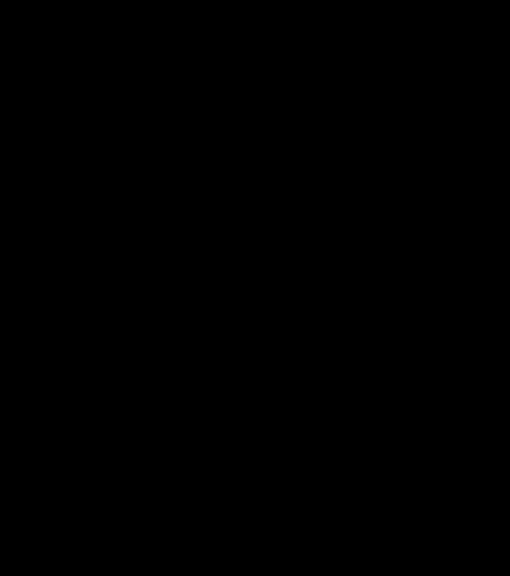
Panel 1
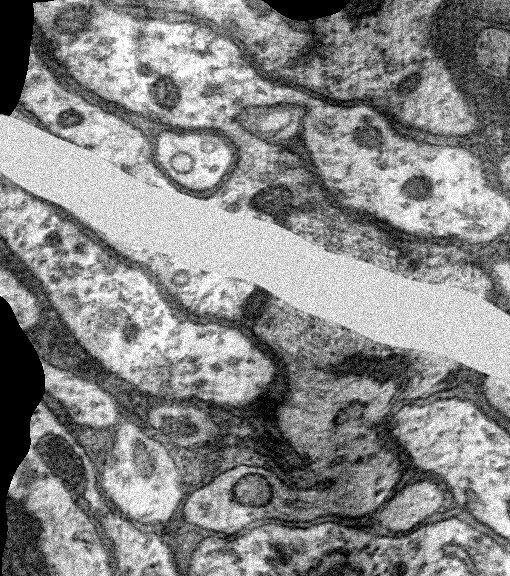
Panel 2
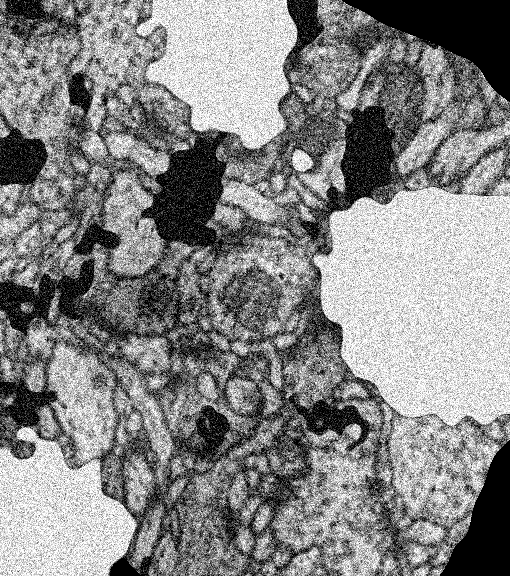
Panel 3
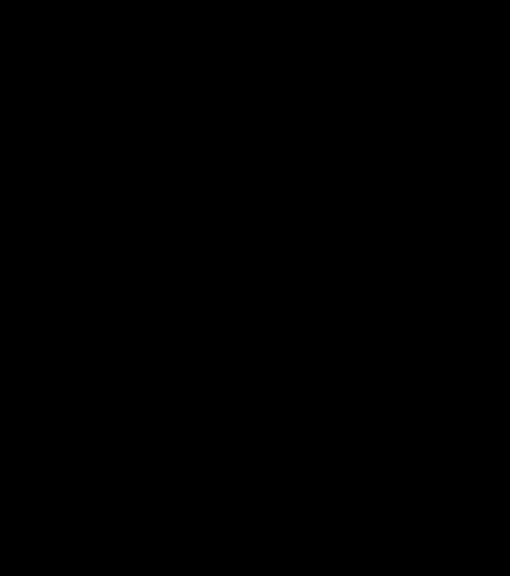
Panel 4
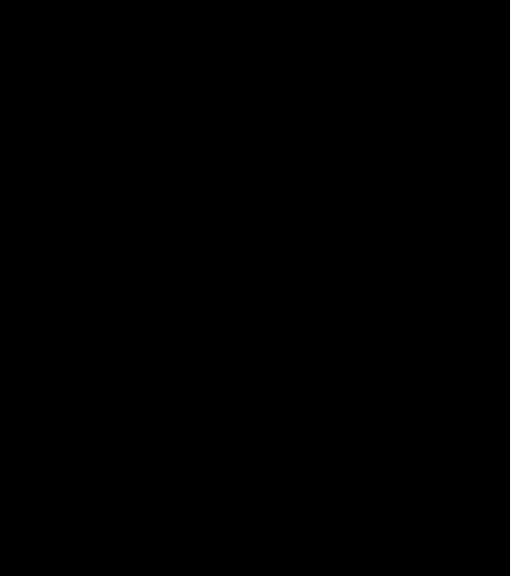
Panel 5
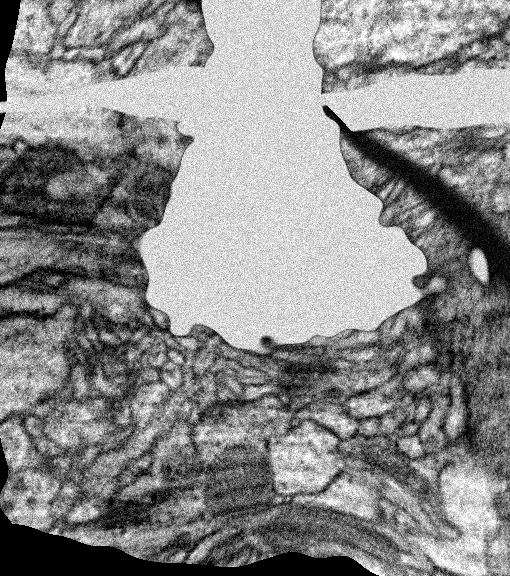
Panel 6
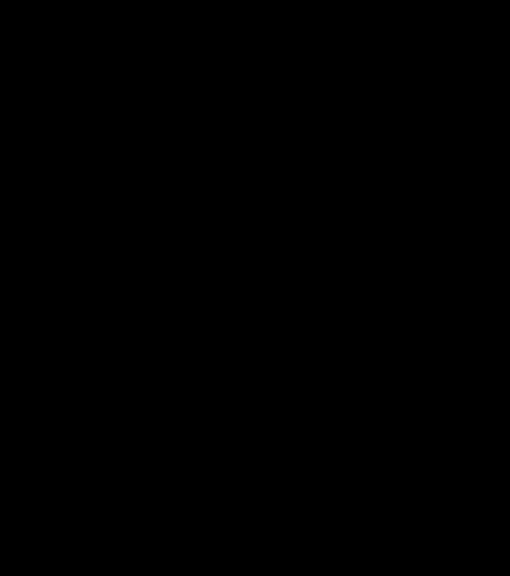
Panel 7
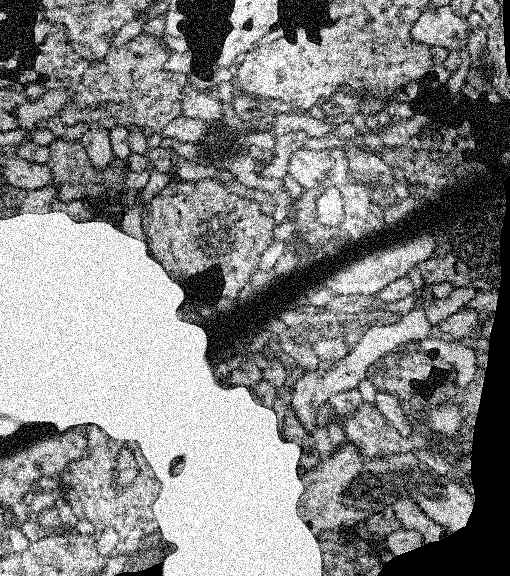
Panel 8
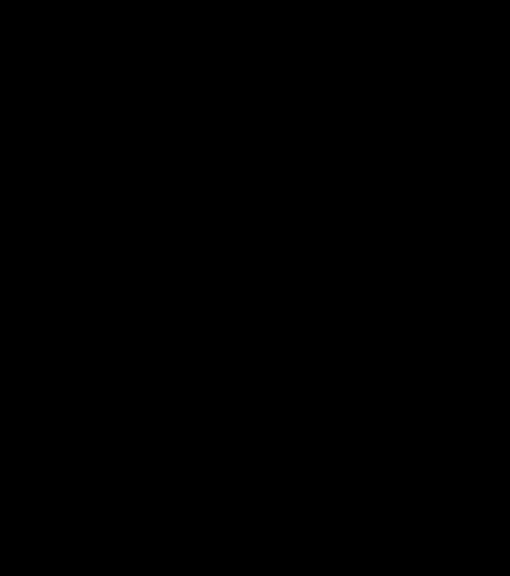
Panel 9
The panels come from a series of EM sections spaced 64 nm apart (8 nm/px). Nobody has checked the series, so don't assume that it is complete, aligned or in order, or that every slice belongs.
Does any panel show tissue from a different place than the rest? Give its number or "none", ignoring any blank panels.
2

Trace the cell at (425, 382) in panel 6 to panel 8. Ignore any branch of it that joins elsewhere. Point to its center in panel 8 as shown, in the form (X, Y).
(331, 350)

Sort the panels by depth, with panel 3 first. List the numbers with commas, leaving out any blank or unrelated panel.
3, 8, 6

